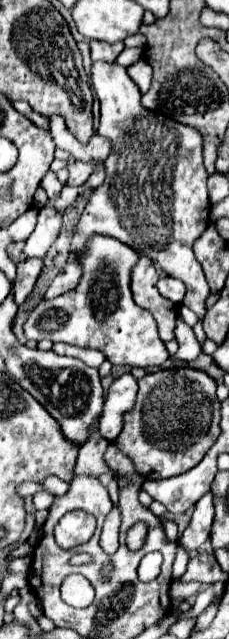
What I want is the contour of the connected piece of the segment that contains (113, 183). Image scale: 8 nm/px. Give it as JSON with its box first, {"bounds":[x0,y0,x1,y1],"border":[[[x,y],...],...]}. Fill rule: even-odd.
{"bounds":[70,61,210,345],"border":[[[94,61],[92,69],[90,69],[90,77],[92,77],[94,93],[100,101],[98,133],[112,141],[112,153],[104,161],[106,179],[100,187],[96,187],[92,191],[90,201],[80,217],[80,223],[72,237],[70,253],[78,255],[84,249],[84,245],[88,243],[88,237],[92,237],[92,235],[112,235],[118,241],[132,245],[132,249],[136,249],[140,255],[150,257],[154,263],[158,263],[162,267],[162,271],[166,275],[176,277],[186,283],[188,291],[184,297],[184,305],[190,307],[200,317],[200,323],[194,325],[194,333],[196,333],[198,343],[202,345],[206,341],[202,319],[206,315],[206,299],[210,295],[210,289],[208,289],[208,283],[204,281],[204,271],[200,269],[200,263],[194,257],[192,245],[210,223],[208,221],[210,199],[208,199],[208,187],[206,187],[208,173],[202,163],[204,137],[200,135],[198,129],[182,125],[170,117],[168,117],[168,127],[166,127],[166,117],[162,113],[144,109],[140,105],[140,91],[136,87],[136,83],[128,77],[126,69],[120,67],[118,63]]]}

